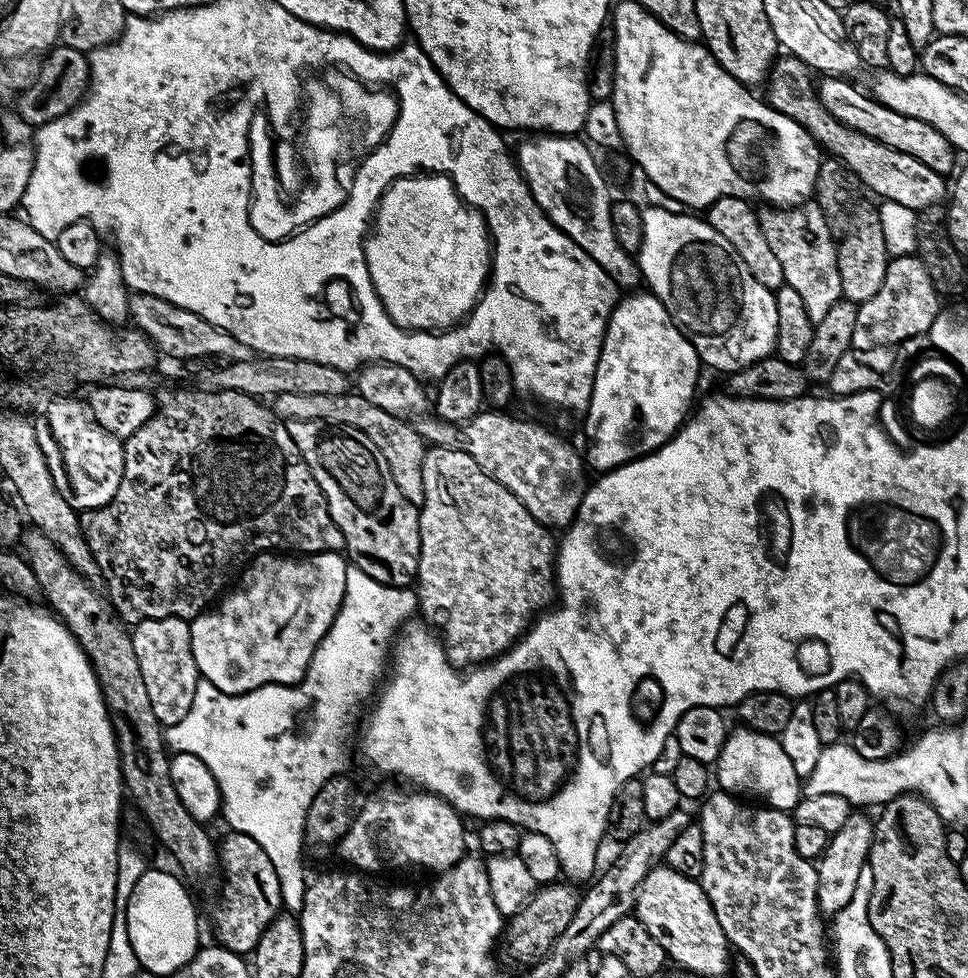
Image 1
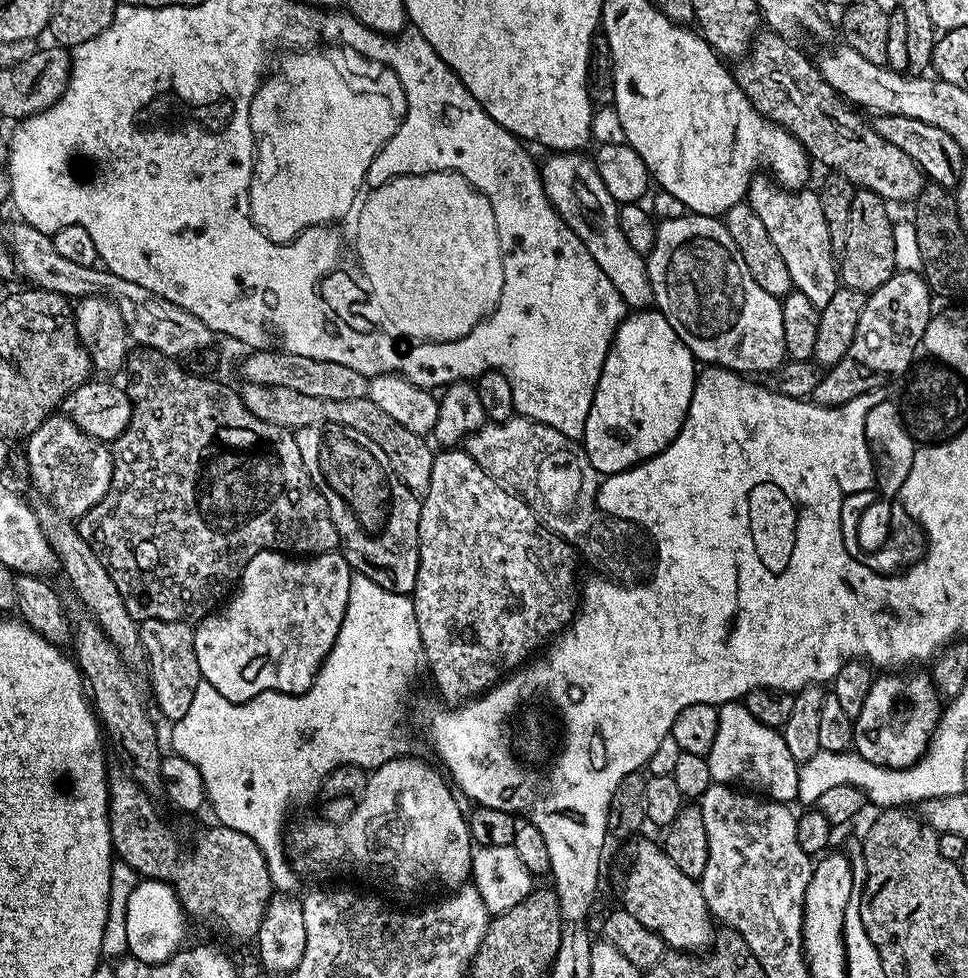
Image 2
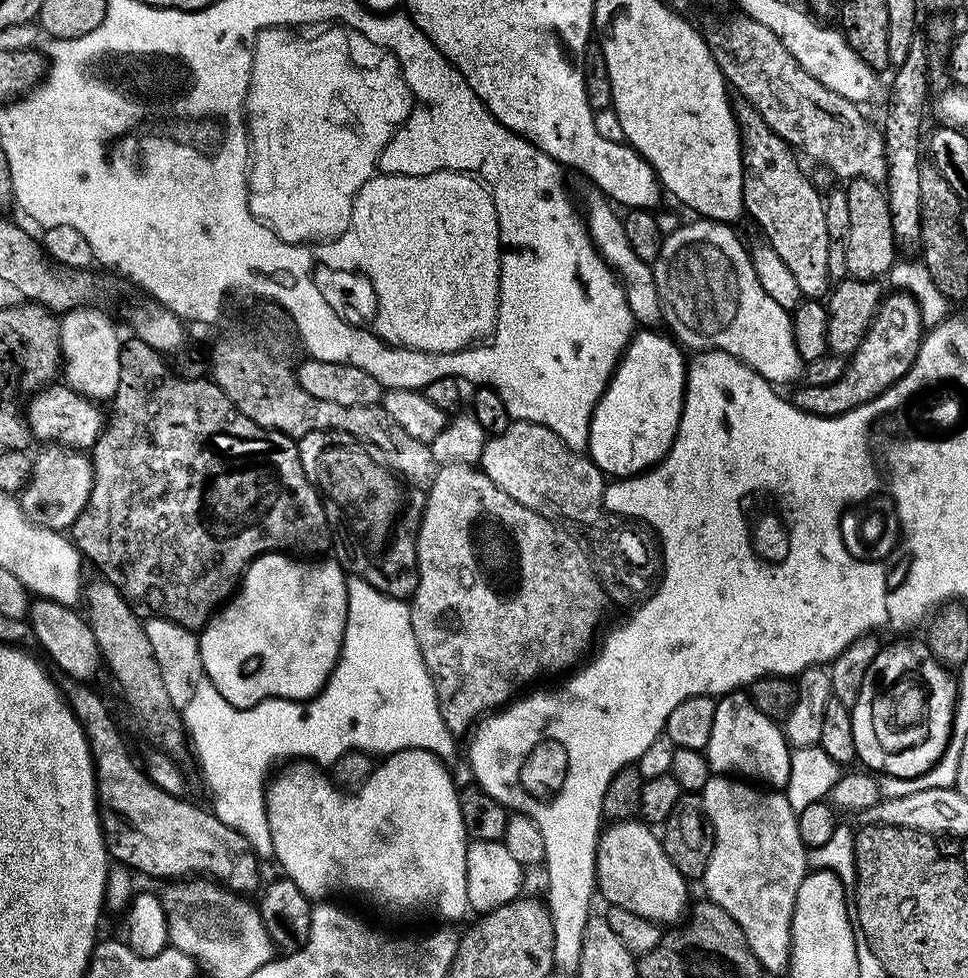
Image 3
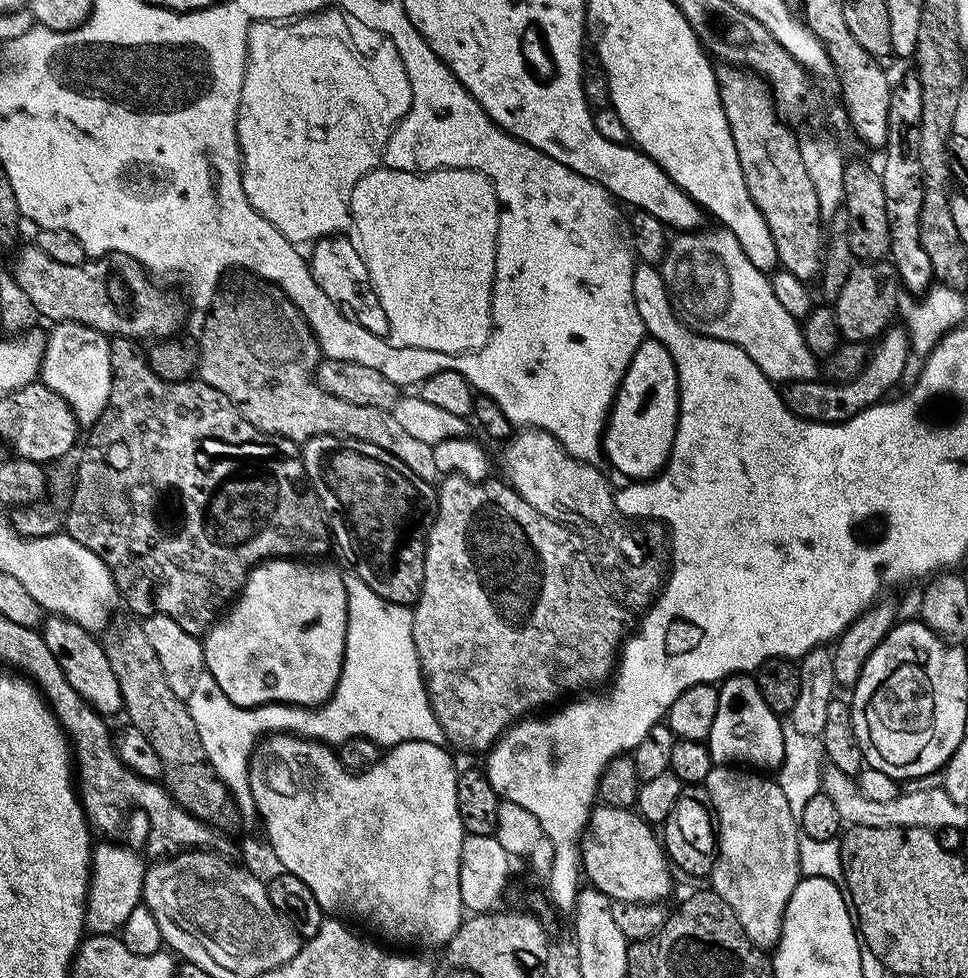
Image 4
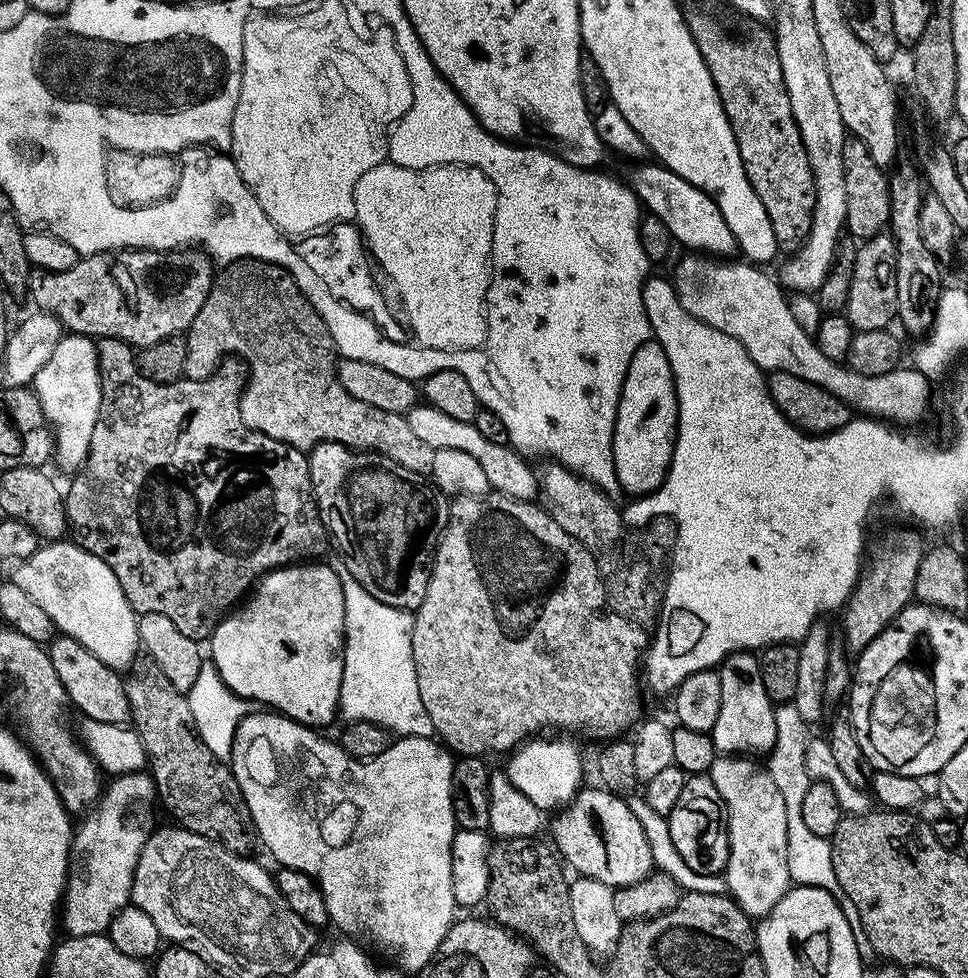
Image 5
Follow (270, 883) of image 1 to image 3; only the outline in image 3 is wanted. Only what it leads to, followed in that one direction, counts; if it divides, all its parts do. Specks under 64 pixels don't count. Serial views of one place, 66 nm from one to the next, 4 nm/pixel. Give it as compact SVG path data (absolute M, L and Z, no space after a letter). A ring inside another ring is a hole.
M68 678L63 681L62 691L64 697L68 699L68 705L72 707L72 713L84 728L92 751L92 760L96 764L96 799L100 802L100 824L104 827L104 844L108 848L109 857L117 865L135 870L137 873L140 871L144 876L157 876L160 882L203 874L237 894L252 894L248 893L252 891L255 893L262 884L261 861L250 846L250 842L246 842L246 838L242 838L238 830L226 826L226 822L219 820L215 812L207 807L199 808L198 805L191 804L188 798L175 796L158 787L148 777L147 771L132 761L132 756L124 745L124 736L120 733L107 702L92 689L92 686Z

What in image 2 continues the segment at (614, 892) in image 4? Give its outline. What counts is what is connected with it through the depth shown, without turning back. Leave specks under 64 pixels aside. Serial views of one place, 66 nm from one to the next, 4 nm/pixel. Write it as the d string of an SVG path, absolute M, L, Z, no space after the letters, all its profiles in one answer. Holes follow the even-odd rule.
M639 840L635 841L637 844L632 848L632 862L628 874L624 878L622 906L630 914L634 914L634 918L638 922L642 922L642 926L654 930L654 934L663 938L669 949L693 954L707 949L714 939L714 927L712 928L714 917L708 911L706 898L702 898L699 883L691 880L686 874L682 874L682 870L678 870L678 866L674 866L674 862L670 862L670 858L666 858L663 847L657 841L655 844L652 840Z

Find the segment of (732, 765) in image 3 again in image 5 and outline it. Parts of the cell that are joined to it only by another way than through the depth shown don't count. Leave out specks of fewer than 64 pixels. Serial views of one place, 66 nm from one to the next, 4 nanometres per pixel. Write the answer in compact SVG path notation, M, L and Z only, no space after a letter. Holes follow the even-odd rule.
M755 651L733 652L727 656L718 668L722 682L722 707L718 714L718 722L714 722L711 738L720 754L747 754L749 757L759 757L772 751L776 741L776 710L772 699L766 694L766 686L762 686L762 670Z

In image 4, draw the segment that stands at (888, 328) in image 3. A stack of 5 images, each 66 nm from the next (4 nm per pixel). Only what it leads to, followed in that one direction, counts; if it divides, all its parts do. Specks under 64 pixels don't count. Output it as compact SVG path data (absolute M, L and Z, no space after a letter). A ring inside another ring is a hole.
M889 327L888 331L871 345L864 361L864 369L853 380L823 382L824 384L810 380L785 383L782 388L784 404L795 416L804 420L812 420L816 424L841 424L872 404L881 403L891 393L888 391L892 388L892 352L907 353L910 348L907 332L903 327L896 327Z

